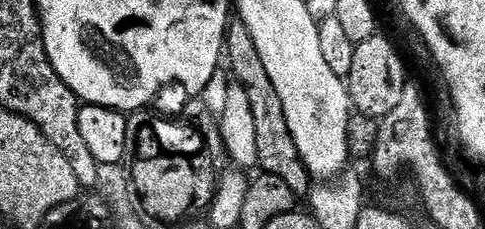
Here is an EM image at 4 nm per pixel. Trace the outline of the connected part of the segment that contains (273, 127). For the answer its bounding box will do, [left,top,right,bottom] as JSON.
[224,18,310,194]

